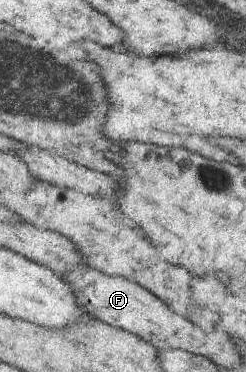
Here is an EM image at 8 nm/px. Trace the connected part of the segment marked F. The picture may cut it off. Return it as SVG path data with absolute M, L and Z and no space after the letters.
M79 267L79 269L81 269L81 273L67 273L67 275L60 276L65 281L71 281L71 285L77 293L79 305L84 308L84 311L91 313L94 319L141 336L147 340L147 343L155 345L161 351L187 349L191 353L201 355L201 347L207 345L207 333L201 327L193 325L183 315L177 315L151 291L147 291L145 287L141 287L129 279L123 279L123 277L109 277L109 275L89 269L89 267Z

